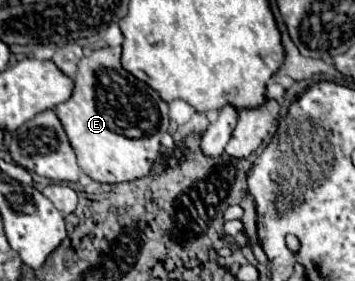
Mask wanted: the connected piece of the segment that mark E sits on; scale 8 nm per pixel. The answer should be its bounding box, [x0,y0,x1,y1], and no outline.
[55,48,169,182]

